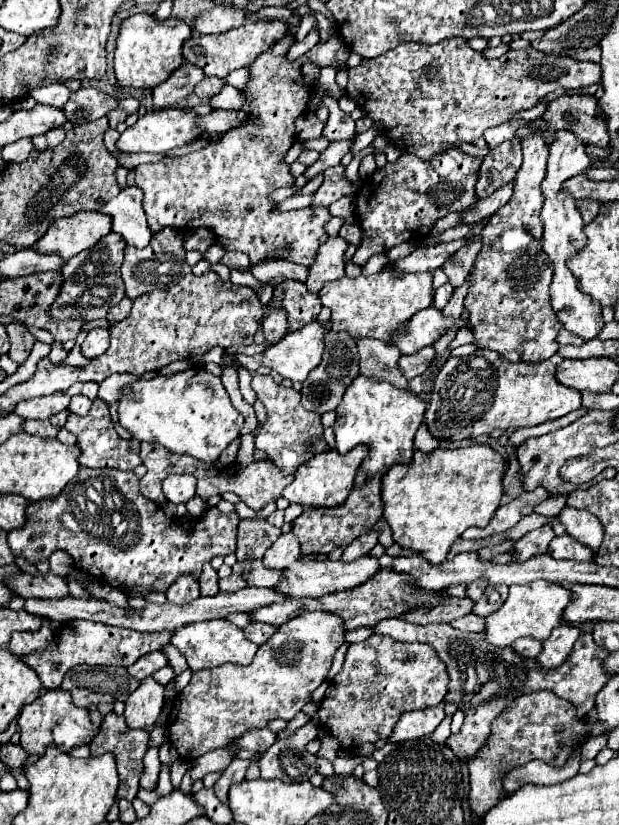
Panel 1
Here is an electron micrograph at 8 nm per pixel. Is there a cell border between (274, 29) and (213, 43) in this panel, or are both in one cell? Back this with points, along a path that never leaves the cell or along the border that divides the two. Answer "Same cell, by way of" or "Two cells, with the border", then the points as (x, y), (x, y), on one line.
Same cell, by way of (261, 29), (231, 44), (214, 45)

